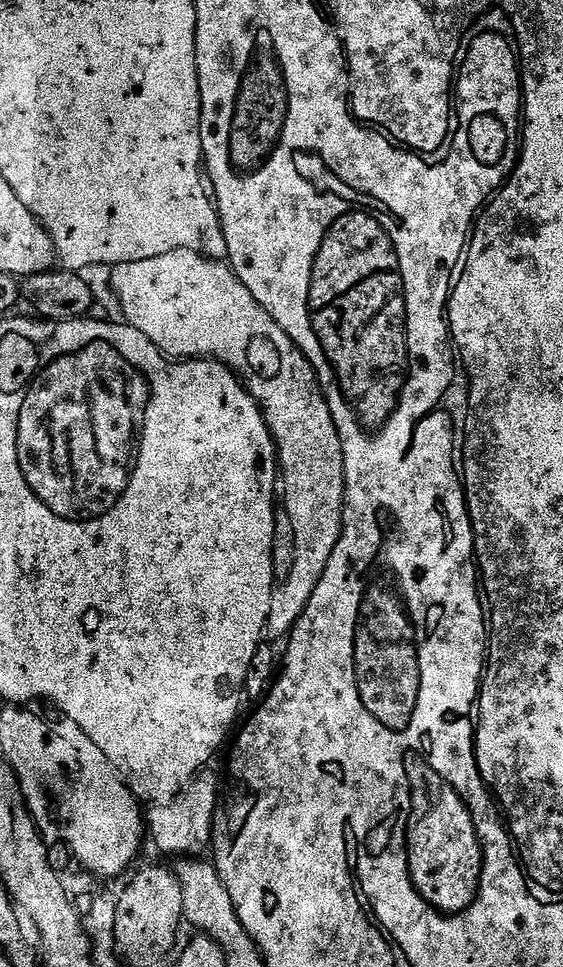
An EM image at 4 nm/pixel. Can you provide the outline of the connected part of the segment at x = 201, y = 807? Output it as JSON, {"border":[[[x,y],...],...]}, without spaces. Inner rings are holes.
{"border":[[[209,770],[201,771],[187,784],[179,795],[165,804],[153,804],[146,812],[146,832],[160,852],[169,852],[172,858],[185,854],[200,854],[212,843],[216,809],[216,776]]]}

